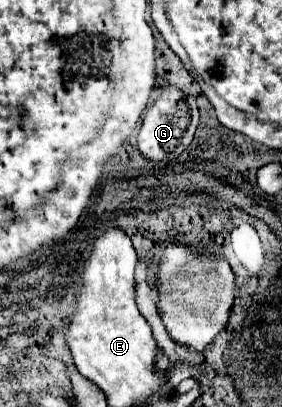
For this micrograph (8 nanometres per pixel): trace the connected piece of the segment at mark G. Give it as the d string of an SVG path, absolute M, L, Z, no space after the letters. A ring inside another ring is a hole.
M168 85L144 113L142 129L138 135L138 147L144 153L144 157L152 159L154 163L172 163L192 143L198 123L200 123L200 113L196 97L186 95L178 87Z

